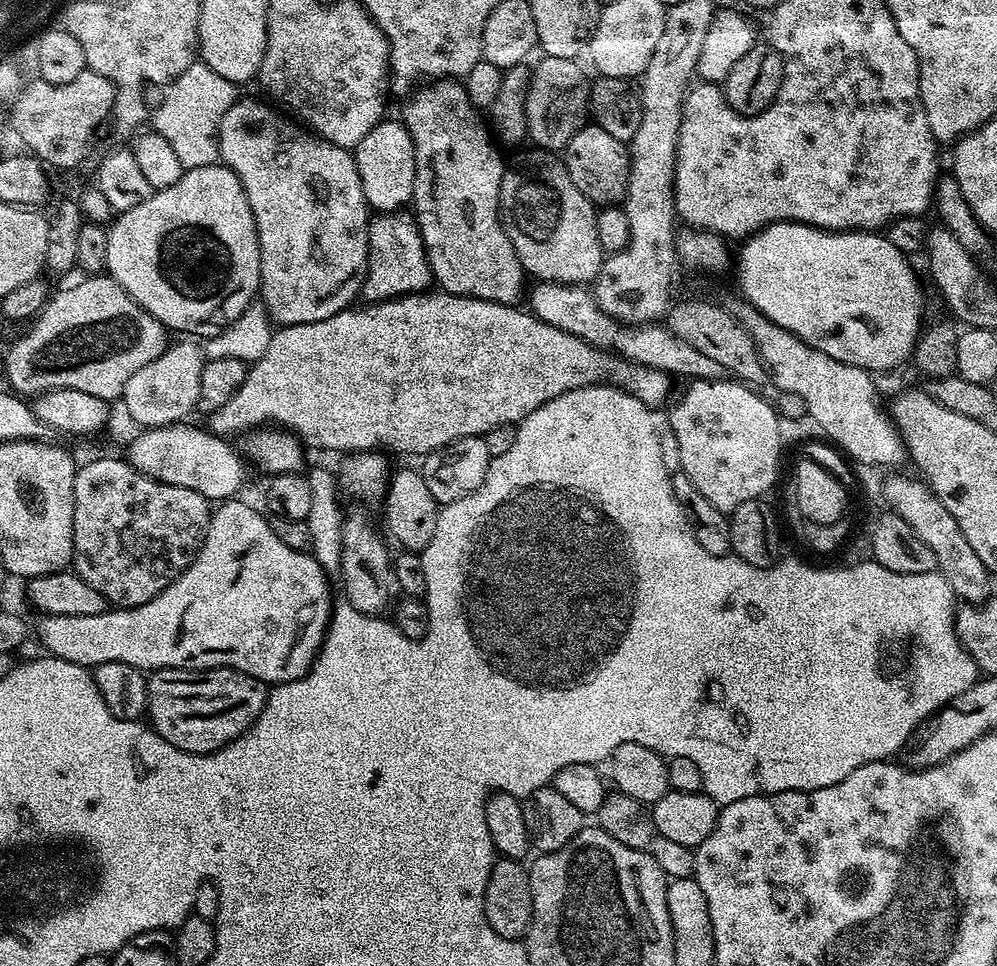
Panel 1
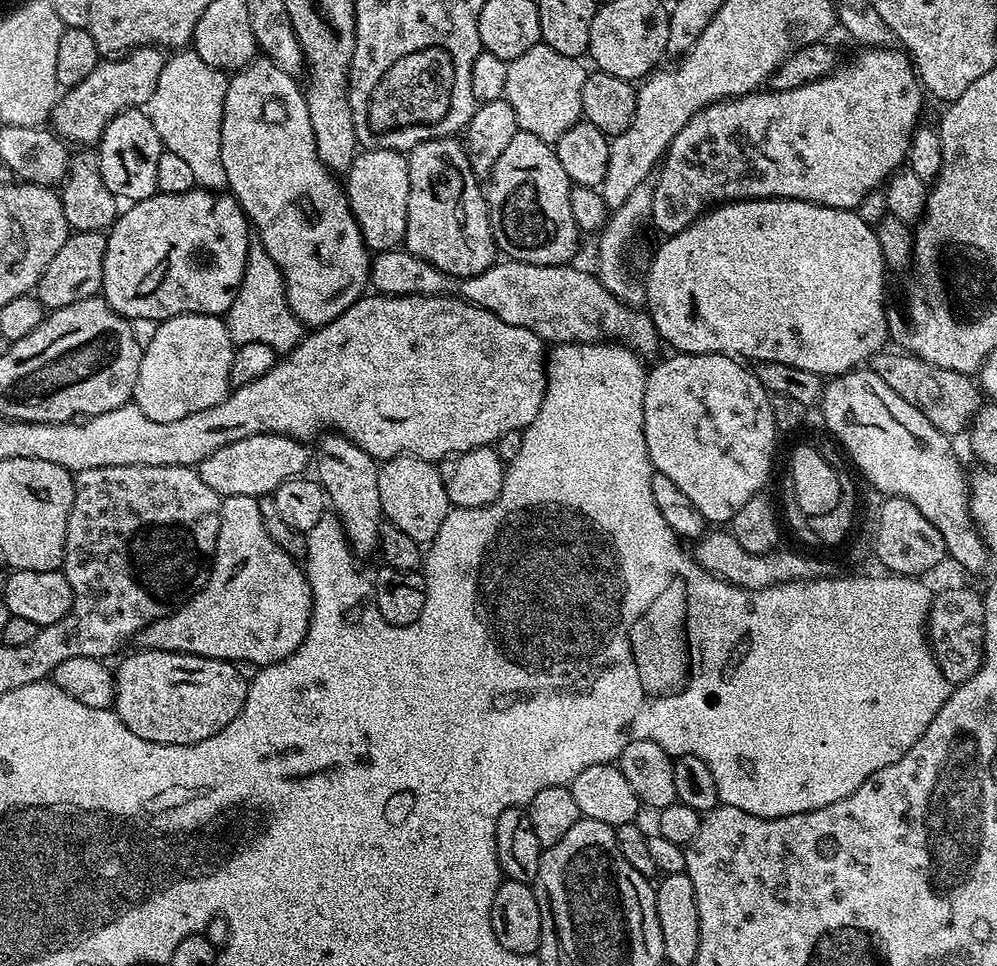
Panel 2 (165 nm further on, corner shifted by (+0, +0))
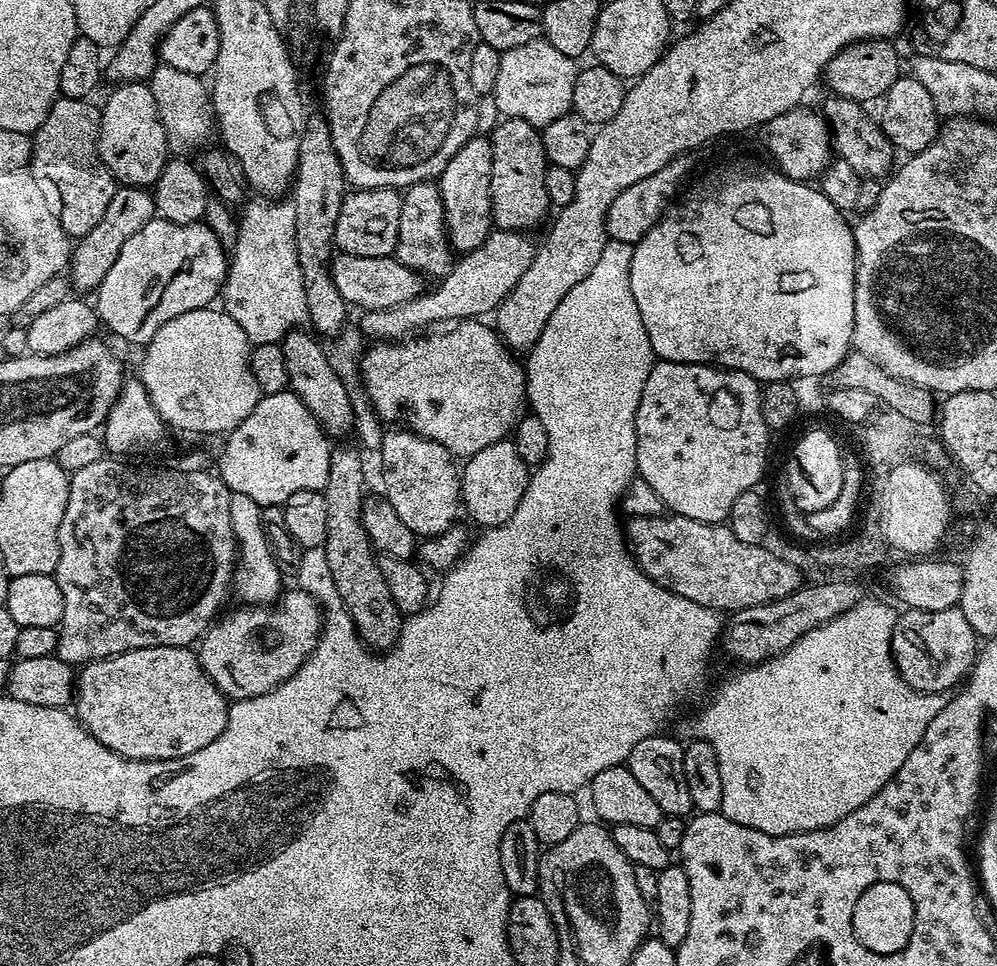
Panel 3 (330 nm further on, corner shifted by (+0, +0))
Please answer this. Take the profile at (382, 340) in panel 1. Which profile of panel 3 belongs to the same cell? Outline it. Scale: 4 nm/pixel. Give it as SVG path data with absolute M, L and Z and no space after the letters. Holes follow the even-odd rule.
M480 318L454 320L443 326L433 327L411 338L395 342L376 342L363 349L360 359L360 377L365 394L373 411L381 421L403 421L411 431L428 440L446 446L456 458L467 458L494 446L494 442L511 437L512 431L529 411L528 377L511 348L500 339L500 333L491 323Z

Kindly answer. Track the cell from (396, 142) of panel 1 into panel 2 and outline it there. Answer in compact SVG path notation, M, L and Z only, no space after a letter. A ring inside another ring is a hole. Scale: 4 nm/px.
M385 148L357 151L346 173L346 191L348 205L358 222L365 246L373 253L399 249L406 234L406 210L410 198L407 155Z

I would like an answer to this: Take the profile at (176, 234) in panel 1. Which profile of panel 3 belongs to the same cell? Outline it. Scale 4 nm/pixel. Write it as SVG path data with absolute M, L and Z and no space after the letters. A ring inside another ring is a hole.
M153 218L126 241L122 254L96 289L94 307L99 323L128 344L146 346L170 318L209 307L221 295L229 257L207 224L175 224Z

